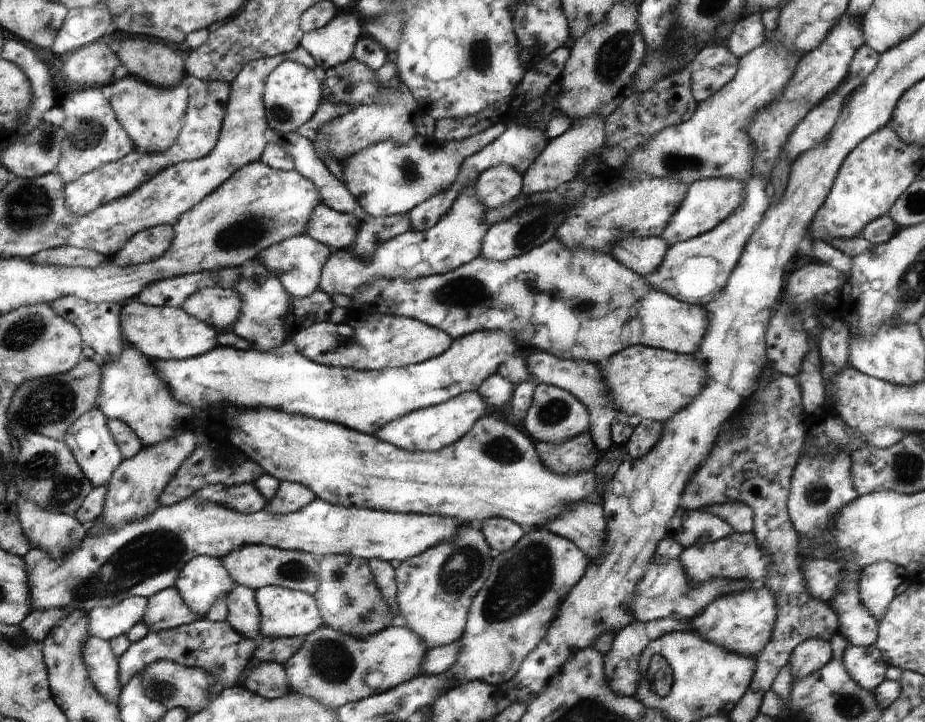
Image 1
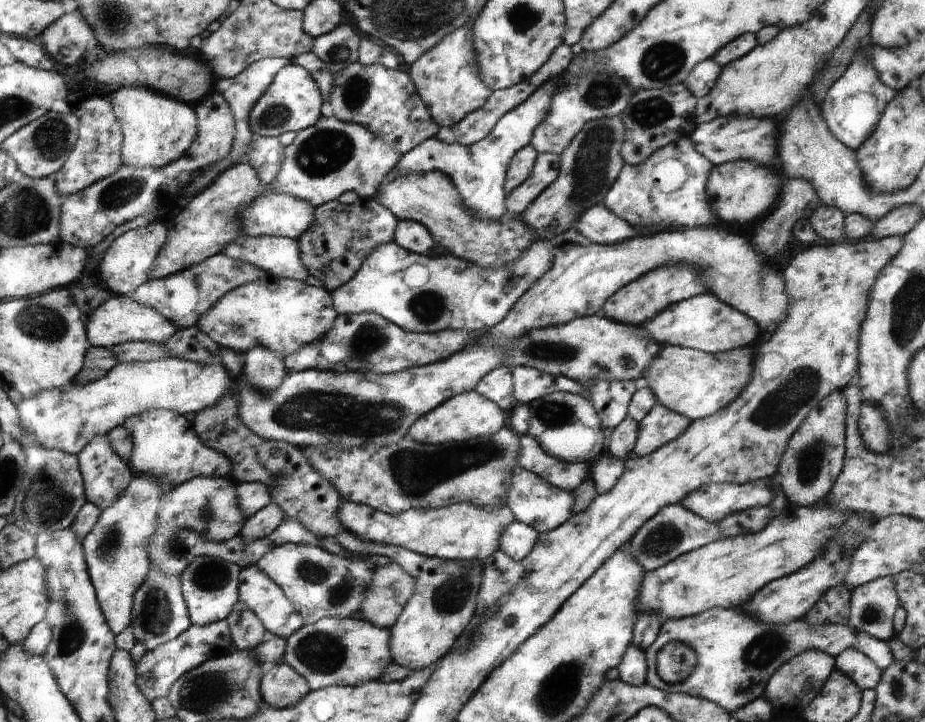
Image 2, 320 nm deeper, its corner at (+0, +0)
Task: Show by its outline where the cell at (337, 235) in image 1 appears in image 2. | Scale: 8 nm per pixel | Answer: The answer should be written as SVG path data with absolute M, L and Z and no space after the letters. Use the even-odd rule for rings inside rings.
M269 194L257 199L243 215L242 235L247 236L276 236L298 240L315 223L315 209L309 201L290 196L290 194Z

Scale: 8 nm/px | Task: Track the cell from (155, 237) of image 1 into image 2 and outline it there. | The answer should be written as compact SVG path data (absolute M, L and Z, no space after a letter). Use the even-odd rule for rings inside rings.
M154 222L148 226L128 230L114 239L99 262L100 267L97 270L111 292L115 295L130 296L133 291L137 291L142 284L149 281L154 268L157 268L157 260L168 243L169 227L169 222Z

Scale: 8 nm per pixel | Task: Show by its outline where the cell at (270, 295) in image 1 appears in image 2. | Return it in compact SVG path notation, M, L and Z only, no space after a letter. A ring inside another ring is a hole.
M254 346L245 353L245 366L242 376L249 382L250 388L257 390L276 390L281 387L282 380L288 375L285 357L273 349Z

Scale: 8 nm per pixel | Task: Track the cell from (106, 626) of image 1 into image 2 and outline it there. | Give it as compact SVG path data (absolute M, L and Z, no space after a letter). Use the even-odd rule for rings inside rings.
M152 472L134 473L125 493L109 508L101 510L96 527L81 540L102 615L114 634L125 631L134 622L133 614L130 614L133 612L132 598L134 592L144 586L150 568L146 544L158 526L158 510L173 489L173 485L166 484L162 476L154 476Z

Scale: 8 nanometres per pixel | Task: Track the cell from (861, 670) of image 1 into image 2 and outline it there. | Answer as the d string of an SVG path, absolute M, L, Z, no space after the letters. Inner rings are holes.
M846 648L836 658L836 667L852 678L861 690L875 690L884 675L881 665L876 665L864 653L854 648Z

